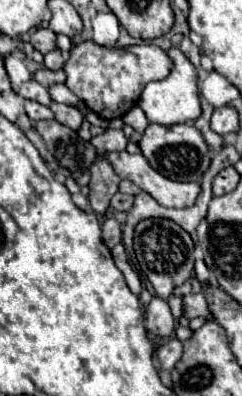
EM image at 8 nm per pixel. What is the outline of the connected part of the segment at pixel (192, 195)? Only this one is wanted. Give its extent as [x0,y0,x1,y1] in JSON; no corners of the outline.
[107,151,201,209]

